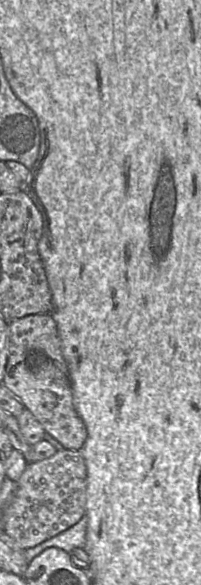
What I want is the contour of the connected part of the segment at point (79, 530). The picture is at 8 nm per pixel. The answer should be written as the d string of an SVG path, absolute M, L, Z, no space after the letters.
M84 515L75 525L60 534L25 550L26 559L31 562L47 548L56 547L71 552L75 548L83 549L86 543L87 517Z

